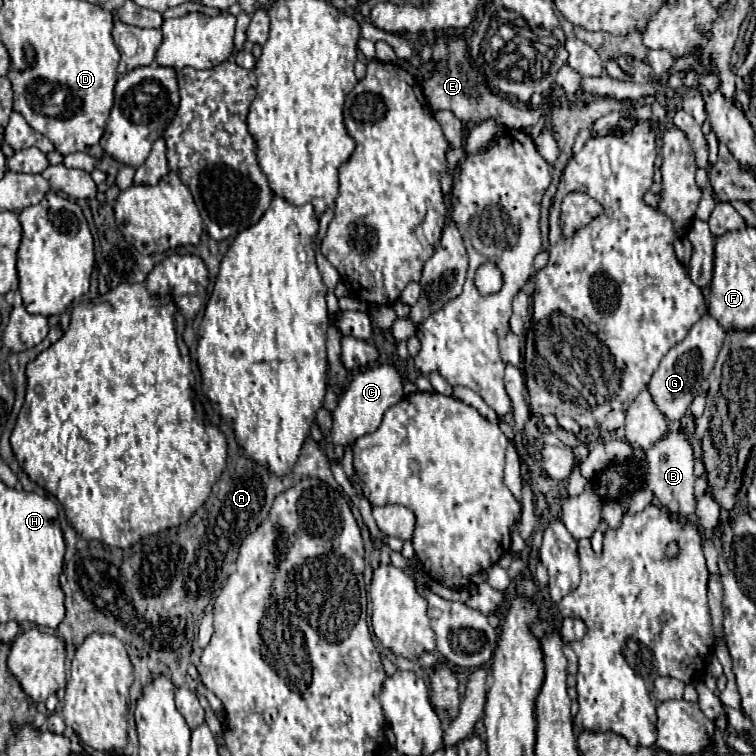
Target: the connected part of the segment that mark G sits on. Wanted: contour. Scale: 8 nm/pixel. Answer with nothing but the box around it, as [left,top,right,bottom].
[648,314,726,422]

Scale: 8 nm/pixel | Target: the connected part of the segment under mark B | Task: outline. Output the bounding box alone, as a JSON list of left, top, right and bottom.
[646,426,694,516]

